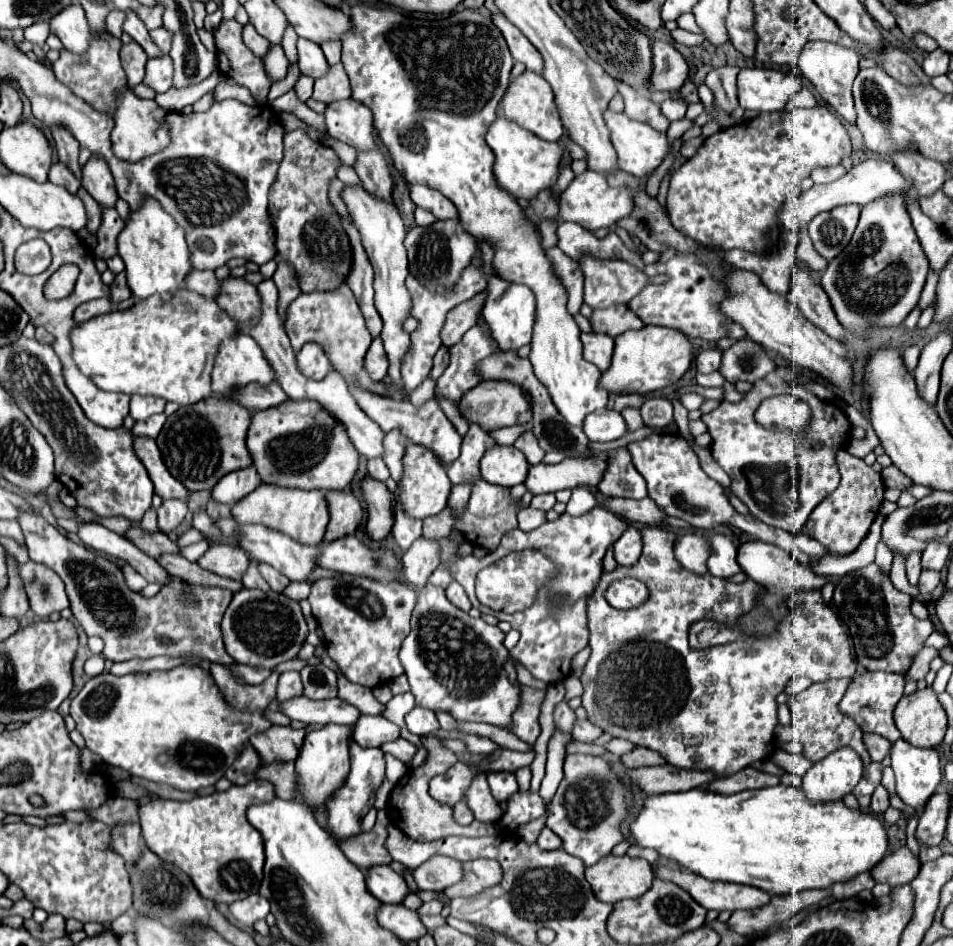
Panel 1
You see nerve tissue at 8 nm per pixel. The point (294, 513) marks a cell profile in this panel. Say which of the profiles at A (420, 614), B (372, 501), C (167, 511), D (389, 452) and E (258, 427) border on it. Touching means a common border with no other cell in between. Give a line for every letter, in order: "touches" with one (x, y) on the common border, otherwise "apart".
A: apart
B: apart
C: apart
D: apart
E: touches (293, 488)

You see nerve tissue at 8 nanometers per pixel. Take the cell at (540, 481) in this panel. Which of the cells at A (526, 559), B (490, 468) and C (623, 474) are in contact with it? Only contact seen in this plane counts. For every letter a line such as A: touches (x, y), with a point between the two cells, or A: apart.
A: apart
B: touches (527, 474)
C: touches (604, 470)

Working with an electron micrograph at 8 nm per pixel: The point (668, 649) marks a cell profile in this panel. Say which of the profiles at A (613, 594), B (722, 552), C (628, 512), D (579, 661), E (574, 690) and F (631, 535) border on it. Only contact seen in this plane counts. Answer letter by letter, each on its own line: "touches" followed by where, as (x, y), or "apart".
A: touches (633, 606)
B: touches (716, 576)
C: touches (653, 525)
D: touches (586, 661)
E: touches (582, 686)
F: touches (639, 556)

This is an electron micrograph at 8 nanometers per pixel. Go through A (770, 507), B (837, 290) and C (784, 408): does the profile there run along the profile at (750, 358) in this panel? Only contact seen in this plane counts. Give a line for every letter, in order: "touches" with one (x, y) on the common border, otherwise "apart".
A: touches (764, 375)
B: apart
C: apart

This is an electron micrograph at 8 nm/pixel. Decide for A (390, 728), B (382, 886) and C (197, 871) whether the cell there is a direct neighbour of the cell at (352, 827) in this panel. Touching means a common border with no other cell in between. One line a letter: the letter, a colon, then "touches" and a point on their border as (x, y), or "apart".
A: touches (363, 746)
B: apart
C: apart

